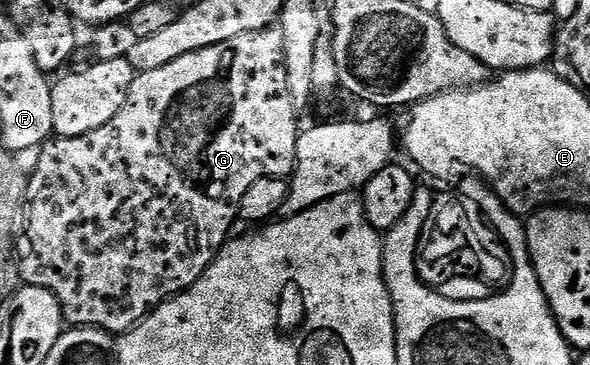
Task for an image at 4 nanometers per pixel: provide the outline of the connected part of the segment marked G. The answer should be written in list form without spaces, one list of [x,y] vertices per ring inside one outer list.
[[[276,26],[263,28],[257,32],[238,34],[234,38],[226,38],[226,42],[218,42],[214,46],[206,46],[197,52],[182,54],[182,58],[174,58],[174,62],[166,62],[166,66],[158,66],[158,70],[146,70],[136,75],[134,82],[130,86],[130,90],[126,94],[126,102],[122,102],[122,110],[118,110],[118,114],[114,114],[114,118],[110,118],[110,122],[106,122],[106,126],[98,126],[98,130],[90,130],[90,134],[82,134],[78,138],[56,136],[49,139],[39,149],[38,155],[40,157],[36,160],[36,169],[31,169],[28,178],[28,199],[26,201],[28,253],[25,254],[24,260],[21,259],[19,261],[21,281],[27,286],[38,286],[42,290],[50,290],[50,294],[54,294],[54,298],[58,298],[60,309],[64,315],[65,325],[73,328],[100,328],[103,332],[111,332],[113,334],[123,334],[129,328],[136,327],[136,323],[140,320],[145,320],[157,306],[164,304],[167,300],[171,300],[178,293],[184,292],[194,282],[198,282],[198,278],[209,268],[212,264],[212,259],[220,253],[221,248],[224,247],[226,241],[229,239],[230,233],[228,231],[231,230],[232,223],[237,223],[240,215],[240,199],[242,198],[242,194],[246,194],[246,190],[250,190],[250,186],[254,186],[254,182],[258,182],[258,178],[266,178],[267,176],[291,177],[292,168],[296,165],[296,157],[292,154],[284,156],[284,104],[286,105],[285,93],[287,91],[286,66],[284,65],[284,39],[280,36],[279,27]]]

